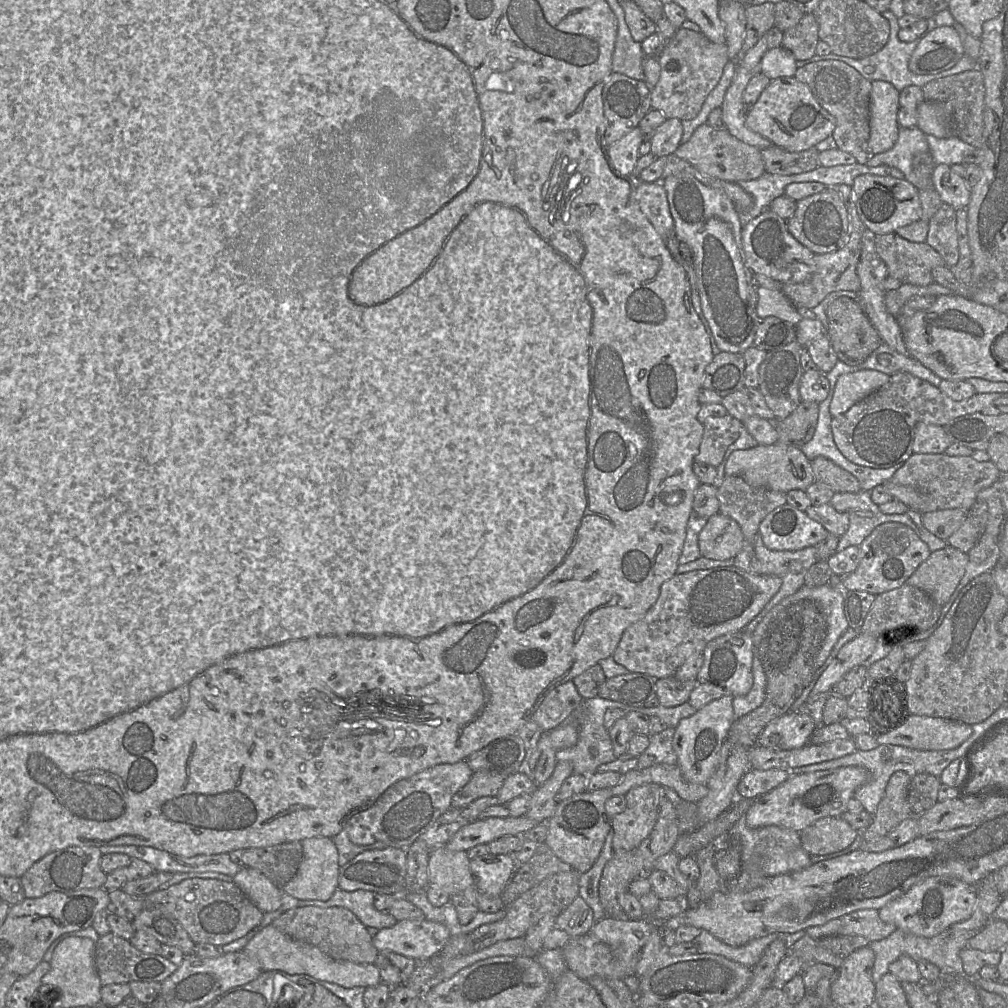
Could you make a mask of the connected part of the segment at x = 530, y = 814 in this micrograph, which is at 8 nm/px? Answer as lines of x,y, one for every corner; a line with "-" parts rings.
557,761
552,775
543,784
537,785
531,793
530,807
525,816
537,823
546,823
556,810
558,790
563,781
572,774
573,768
570,762

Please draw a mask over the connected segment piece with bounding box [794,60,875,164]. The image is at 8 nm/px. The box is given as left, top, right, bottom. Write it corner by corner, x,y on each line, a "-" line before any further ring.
821,60
797,68
794,77
808,85
816,101
836,120
832,133
837,148
850,153
856,163
866,164
875,155
869,147
870,93
872,82
856,69
838,60

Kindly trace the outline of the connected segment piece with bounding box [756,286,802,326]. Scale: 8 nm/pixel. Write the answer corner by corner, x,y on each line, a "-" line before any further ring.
760,286
758,289
756,312
761,318
775,316
793,326
796,326
802,319
797,308
781,290
773,290
764,286

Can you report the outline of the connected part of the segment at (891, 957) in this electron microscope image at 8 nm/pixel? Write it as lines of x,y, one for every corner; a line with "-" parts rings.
949,927
942,933
932,938
925,938
907,933
897,929
888,937
871,942
869,947
874,951
875,963
873,967
873,980
877,983
889,972
889,966
900,956
906,955
917,963
921,961
930,962
942,971
942,976
963,976
964,970
959,953
966,948
967,942
976,935
978,931
959,930

